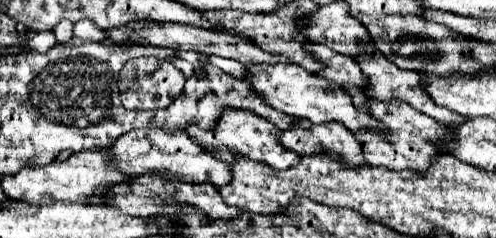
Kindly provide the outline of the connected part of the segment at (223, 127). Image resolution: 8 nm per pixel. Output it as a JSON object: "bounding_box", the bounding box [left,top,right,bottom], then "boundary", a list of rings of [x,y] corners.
{"bounding_box":[185,106,299,170],"boundary":[[[225,106],[213,128],[205,130],[205,128],[199,128],[197,124],[189,124],[185,128],[185,132],[193,142],[201,144],[205,150],[211,150],[211,154],[219,154],[219,160],[223,160],[227,164],[231,164],[231,152],[243,152],[243,156],[271,164],[271,168],[279,168],[279,170],[289,168],[291,164],[295,164],[295,160],[299,160],[299,156],[295,156],[295,152],[291,152],[291,150],[283,148],[283,144],[279,144],[279,140],[277,140],[279,130],[275,126],[271,126],[271,122],[263,120],[261,116],[257,116],[249,110],[241,110],[241,108]]]}

